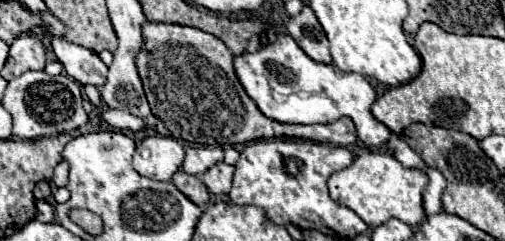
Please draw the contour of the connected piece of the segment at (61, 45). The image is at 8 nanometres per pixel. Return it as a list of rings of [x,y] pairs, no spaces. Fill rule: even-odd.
[[[48,35],[50,45],[58,57],[58,61],[64,65],[66,73],[78,81],[80,85],[96,85],[102,87],[107,79],[108,67],[102,63],[102,59],[80,45],[68,43],[66,39],[58,37],[58,35]]]

